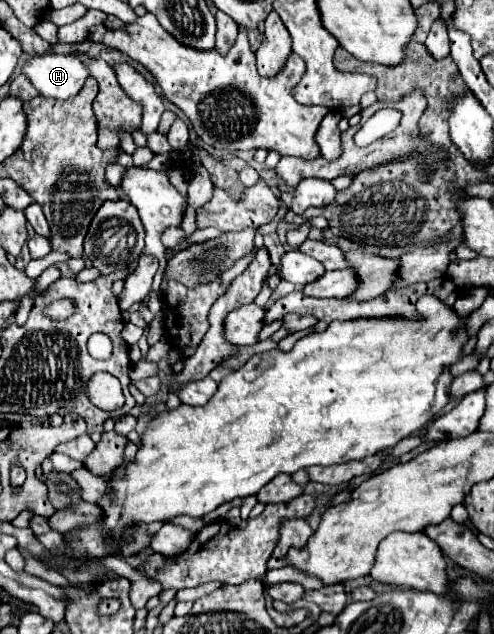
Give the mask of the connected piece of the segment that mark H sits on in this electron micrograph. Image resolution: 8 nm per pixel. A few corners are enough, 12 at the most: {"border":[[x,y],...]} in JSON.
{"border":[[35,56],[21,70],[45,98],[75,96],[89,76],[73,56]]}

